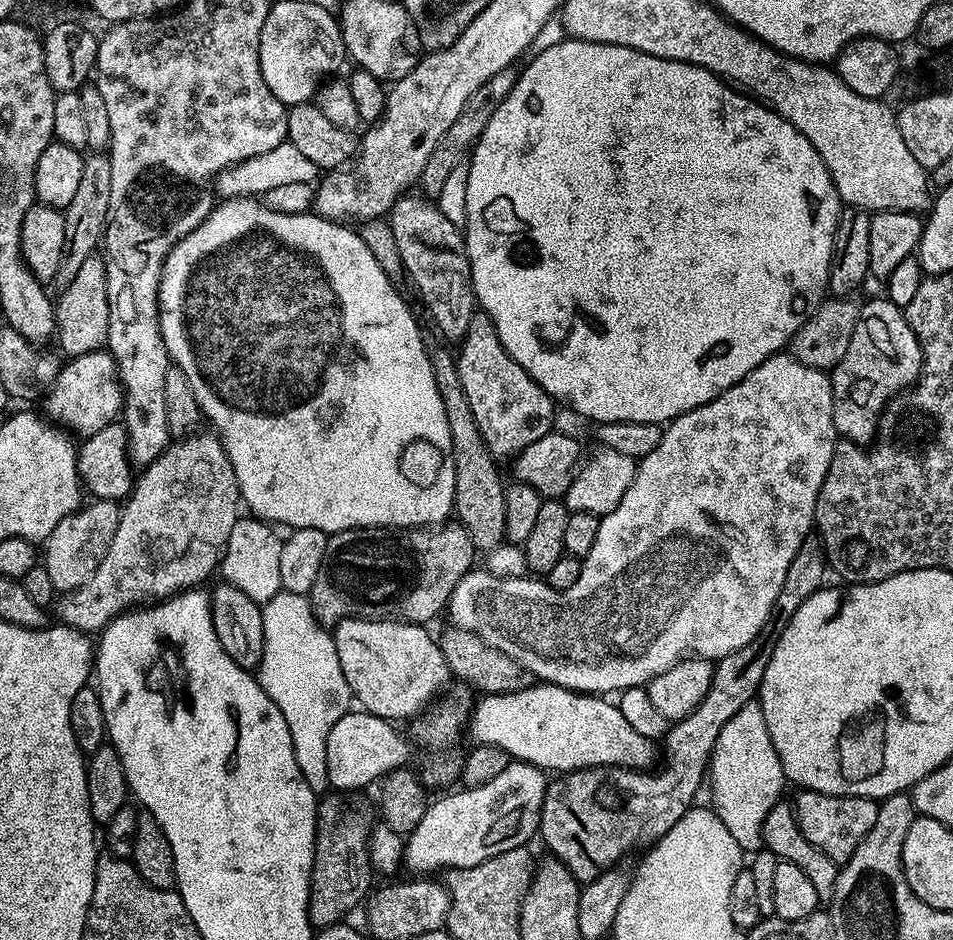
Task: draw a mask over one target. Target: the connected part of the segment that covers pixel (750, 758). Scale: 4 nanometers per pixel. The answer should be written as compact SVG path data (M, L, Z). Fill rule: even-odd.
M759 699L746 702L726 726L722 726L722 734L718 734L718 742L712 747L710 761L710 784L712 780L712 800L716 817L730 830L734 842L738 842L740 851L745 854L755 854L764 848L762 834L762 822L766 814L778 803L776 796L776 772L778 776L778 761L774 742L770 738L770 730L766 730L766 714L762 714L762 706Z

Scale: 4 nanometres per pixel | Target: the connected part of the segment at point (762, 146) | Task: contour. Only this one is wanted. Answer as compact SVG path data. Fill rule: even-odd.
M564 38L561 44L552 44L544 48L516 77L514 90L494 110L494 118L482 130L480 141L470 153L468 164L468 185L466 186L466 222L462 226L464 233L464 247L468 253L468 265L472 275L472 291L477 305L489 316L498 330L498 338L502 338L502 346L546 390L553 401L561 405L572 404L572 408L580 416L589 416L592 422L609 424L610 422L650 422L651 424L663 425L671 422L684 412L694 410L698 406L710 403L714 397L722 393L730 386L734 386L750 370L754 370L768 356L777 355L780 348L789 343L792 337L804 323L812 317L812 311L825 299L828 287L828 267L832 257L834 246L834 230L838 226L838 218L842 201L818 150L806 138L806 134L799 132L786 118L782 118L773 112L767 104L743 91L737 90L731 83L725 82L721 77L696 64L686 62L674 62L666 58L654 58L650 54L642 54L638 50L630 50L626 46L610 46L598 42L586 42Z

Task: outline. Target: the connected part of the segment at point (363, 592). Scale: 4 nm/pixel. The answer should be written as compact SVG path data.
M445 522L439 526L425 526L422 528L402 528L396 531L390 528L351 528L345 532L334 532L328 537L328 545L326 546L326 554L322 558L322 566L318 570L318 578L314 578L314 586L310 593L312 609L320 623L325 626L335 626L341 620L346 620L350 616L368 617L368 618L399 618L406 620L410 624L427 625L428 620L432 620L436 615L445 611L448 599L452 596L454 586L458 586L458 582L466 573L473 571L474 564L472 559L478 556L478 549L470 542L470 534L466 534L466 530L458 522Z

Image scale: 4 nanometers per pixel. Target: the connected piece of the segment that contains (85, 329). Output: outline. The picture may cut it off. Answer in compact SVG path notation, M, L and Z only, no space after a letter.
M94 254L86 258L78 274L74 274L74 282L67 284L61 292L64 293L60 300L58 296L55 301L54 340L55 343L60 343L59 351L68 358L101 351L107 345L110 330L110 302L106 294L106 266L103 255Z

